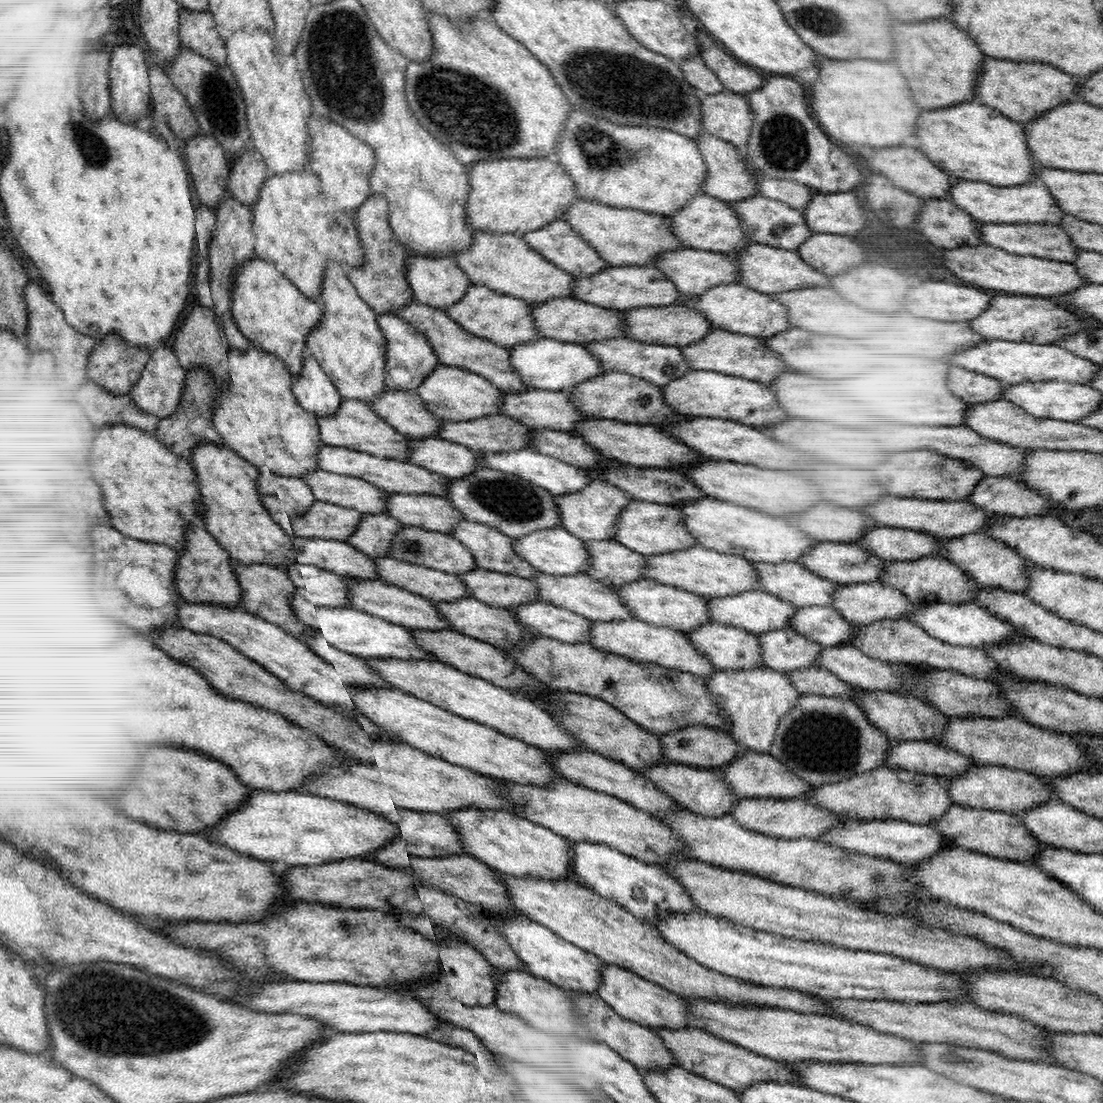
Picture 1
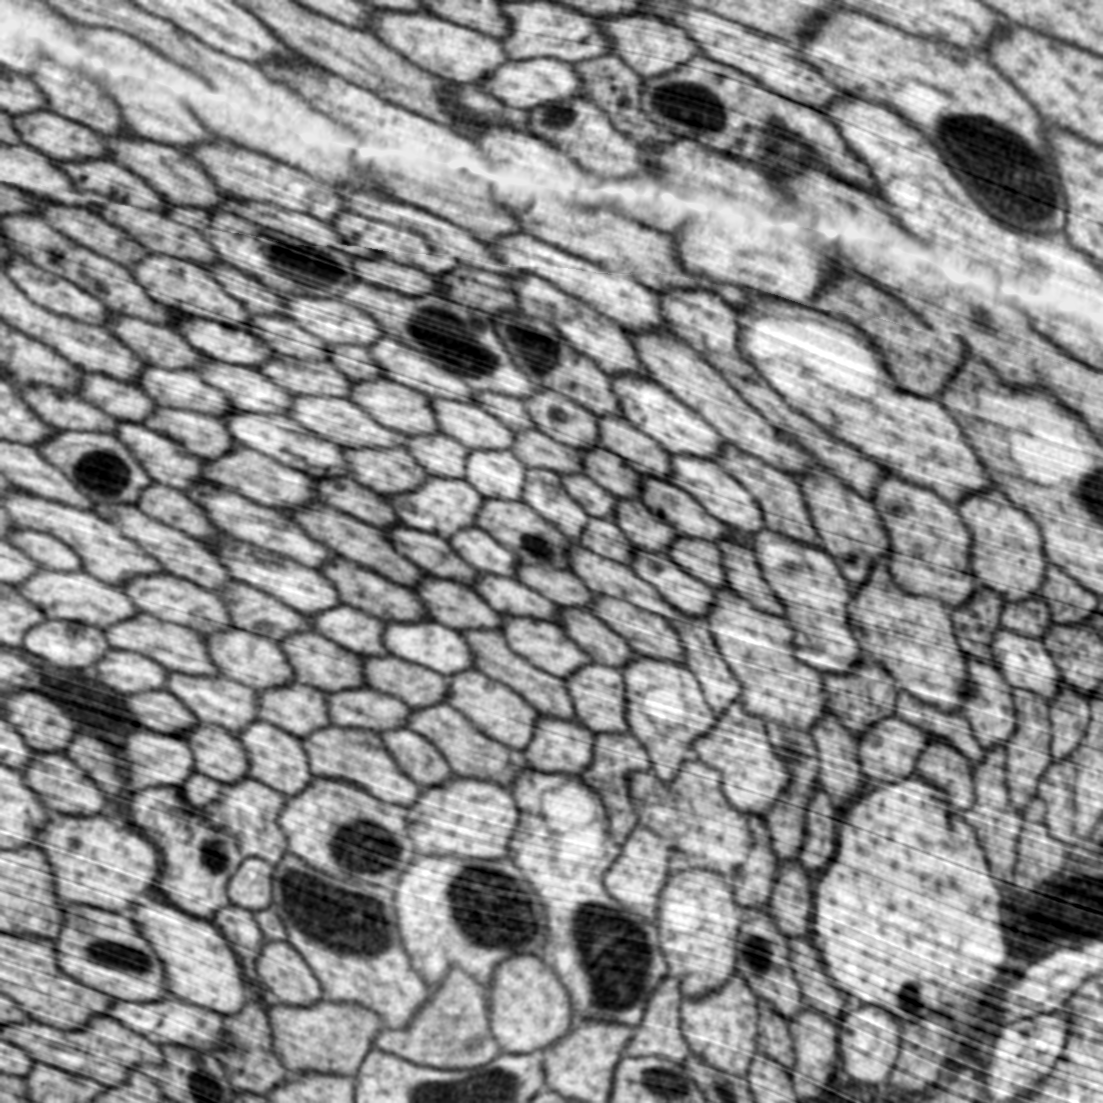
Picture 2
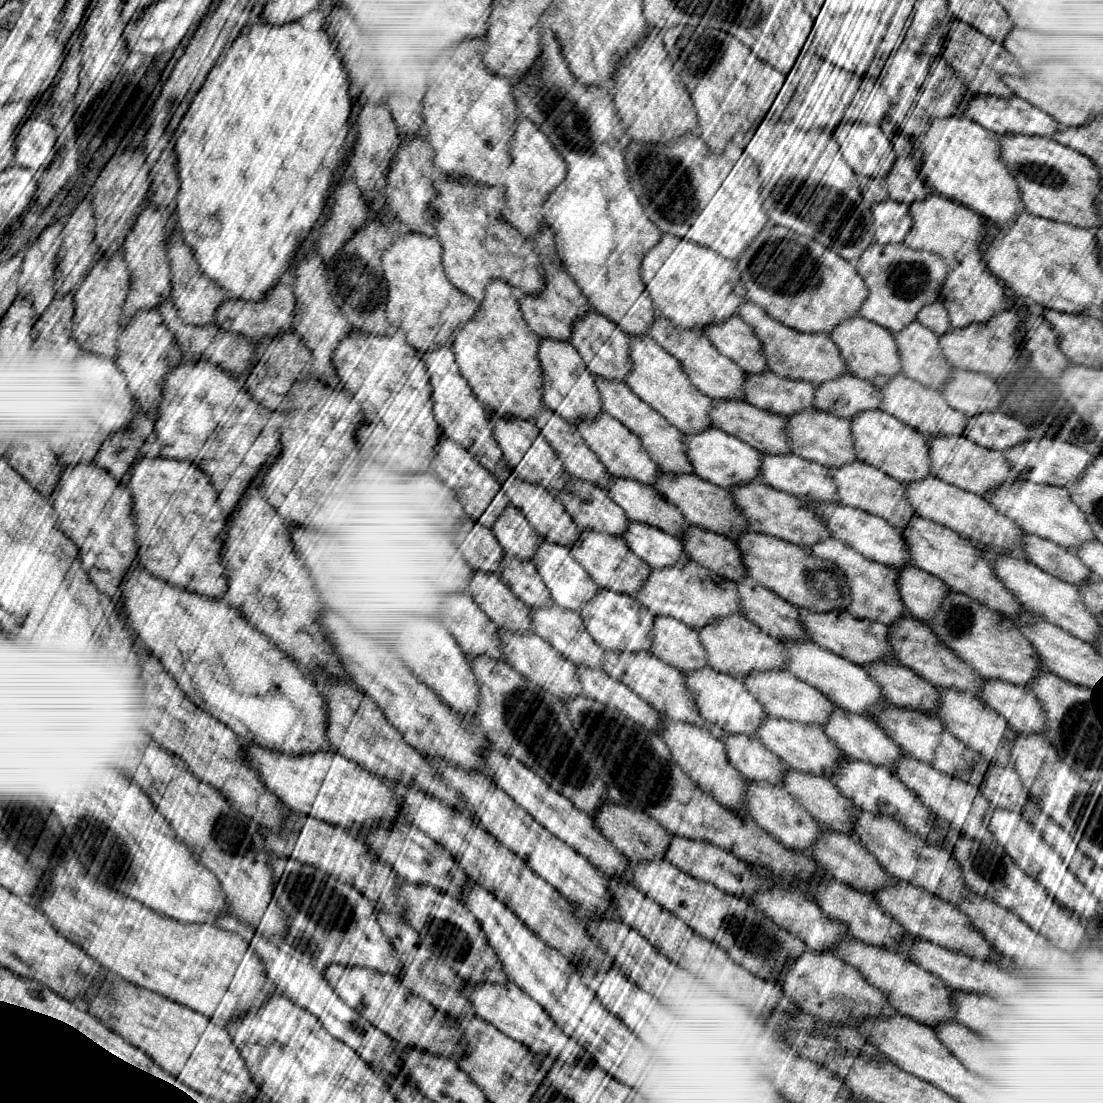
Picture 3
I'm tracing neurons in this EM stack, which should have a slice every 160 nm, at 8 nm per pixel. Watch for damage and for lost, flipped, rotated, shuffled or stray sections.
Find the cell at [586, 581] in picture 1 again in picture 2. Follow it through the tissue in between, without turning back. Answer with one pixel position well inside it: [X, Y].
[474, 427]

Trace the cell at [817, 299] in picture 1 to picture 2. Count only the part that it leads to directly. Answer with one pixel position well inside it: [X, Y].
[179, 649]

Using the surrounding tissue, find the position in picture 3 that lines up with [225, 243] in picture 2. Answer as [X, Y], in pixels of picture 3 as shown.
[824, 882]

